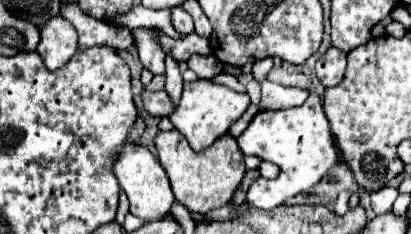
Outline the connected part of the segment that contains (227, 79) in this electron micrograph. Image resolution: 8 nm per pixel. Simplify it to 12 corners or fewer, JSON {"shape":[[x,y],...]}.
{"shape":[[226,72],[216,74],[212,82],[244,92],[246,88]]}

